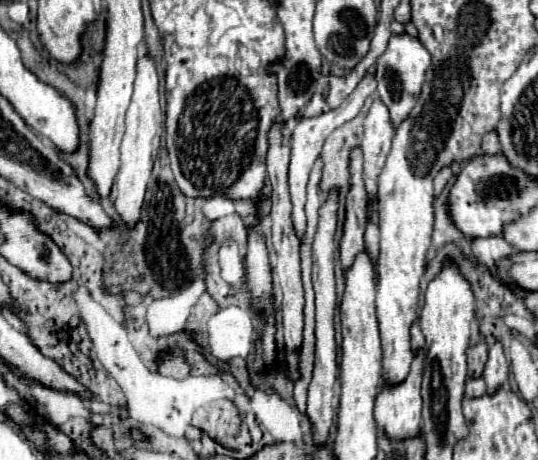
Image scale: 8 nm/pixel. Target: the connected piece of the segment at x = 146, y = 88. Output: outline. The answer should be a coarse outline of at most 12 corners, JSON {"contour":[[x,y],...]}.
{"contour":[[137,60],[115,208],[131,226],[163,134],[157,64]]}

